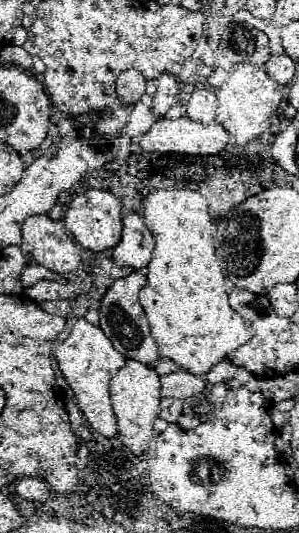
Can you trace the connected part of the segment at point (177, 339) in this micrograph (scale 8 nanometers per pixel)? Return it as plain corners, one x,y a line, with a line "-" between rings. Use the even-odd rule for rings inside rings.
156,190
144,202
144,220
156,238
152,260
148,262
148,284
140,290
140,304
148,316
150,336
158,346
158,354
176,362
192,374
206,376
218,362
228,358
238,346
250,340
242,318
228,306
228,290
214,250
214,226
208,218
208,200
196,190

